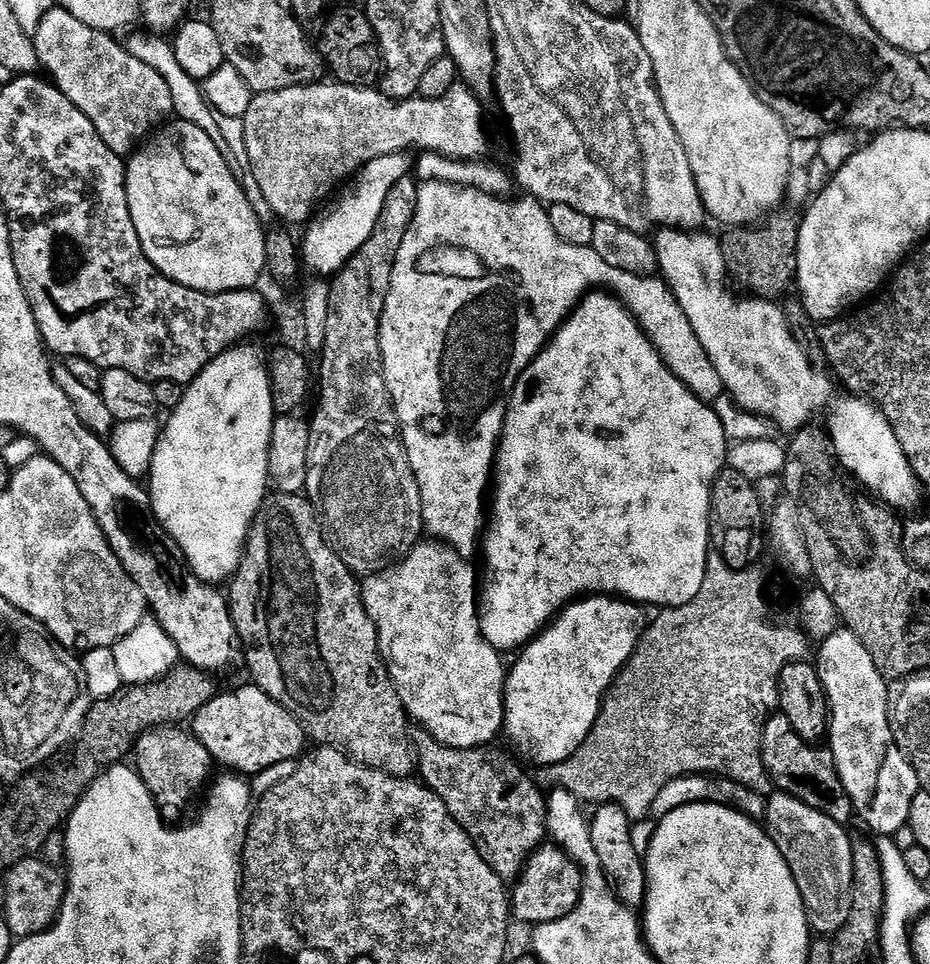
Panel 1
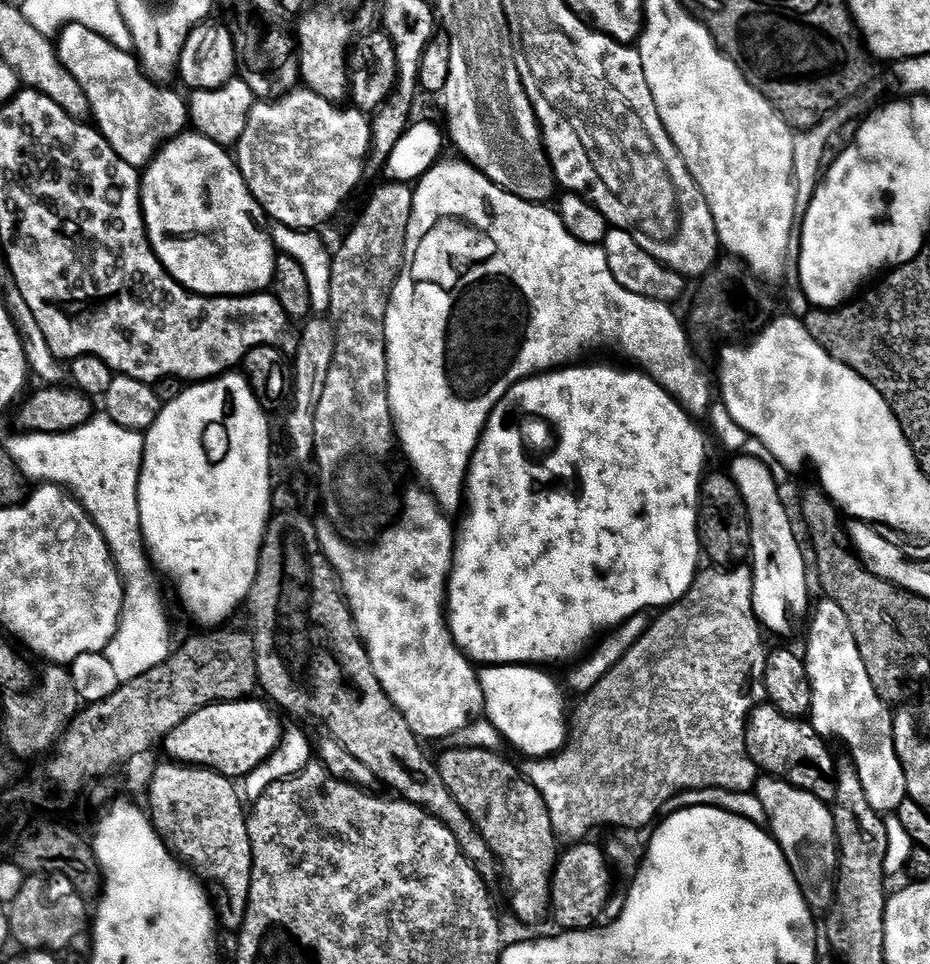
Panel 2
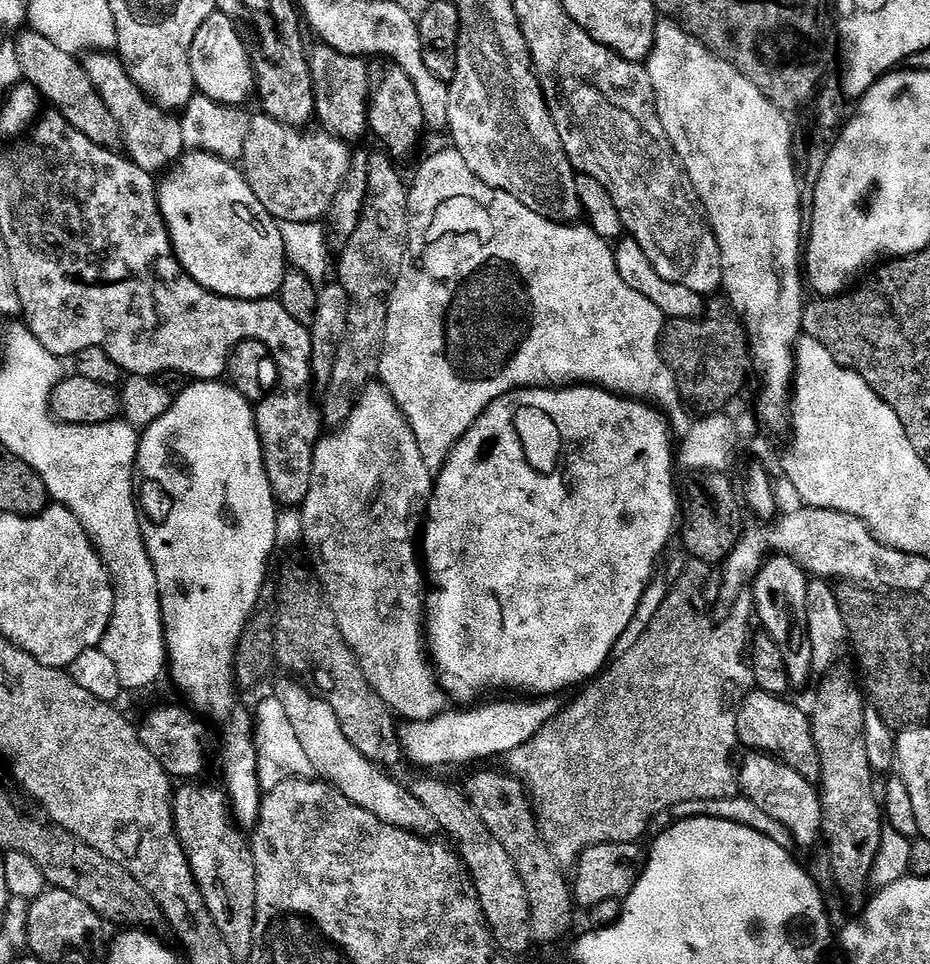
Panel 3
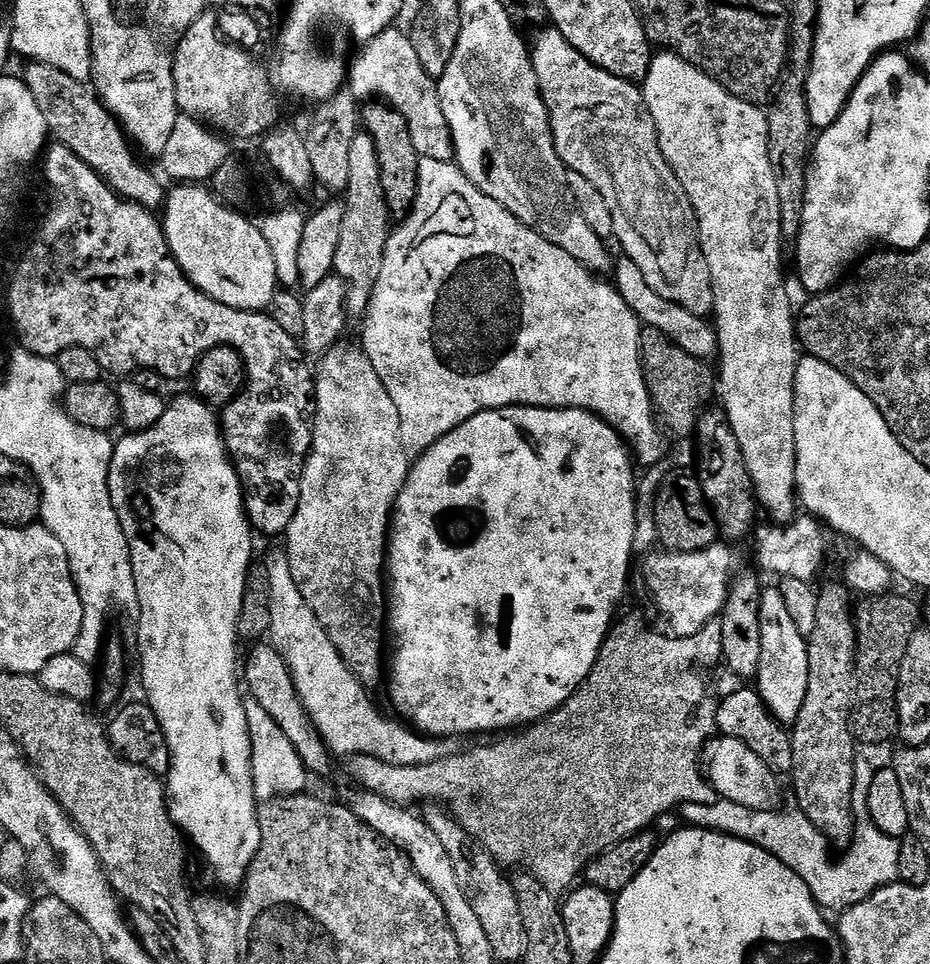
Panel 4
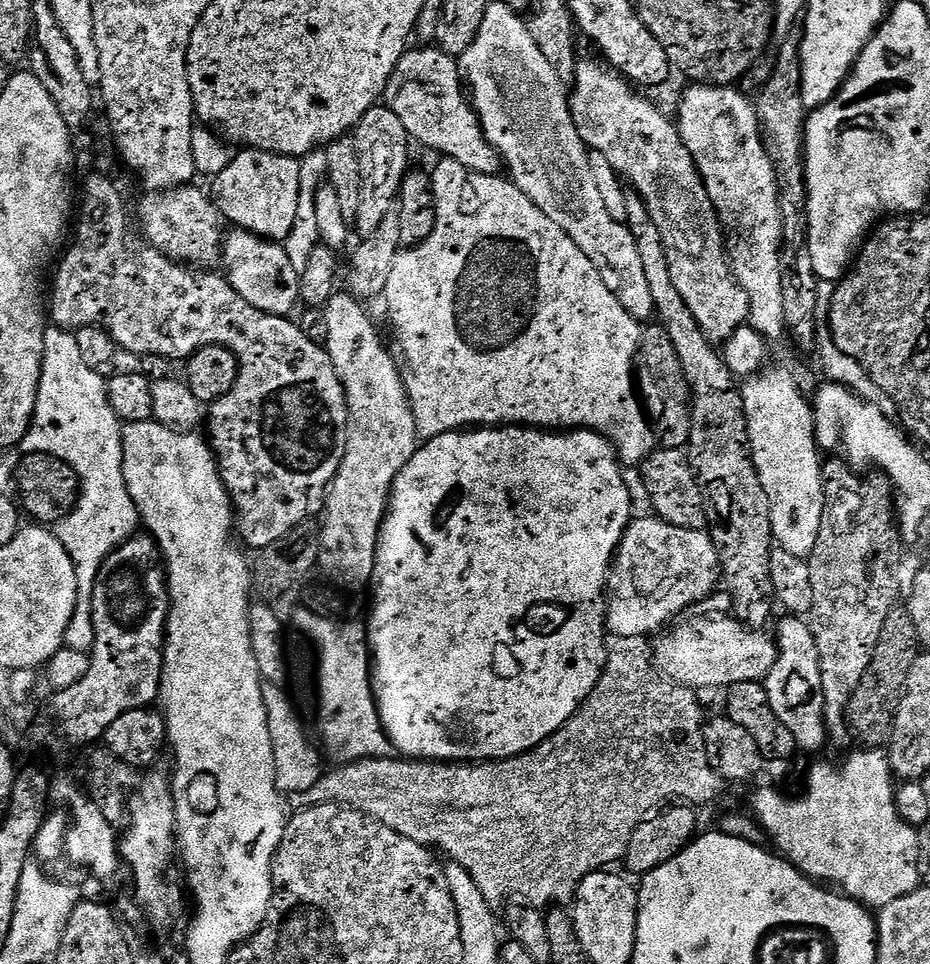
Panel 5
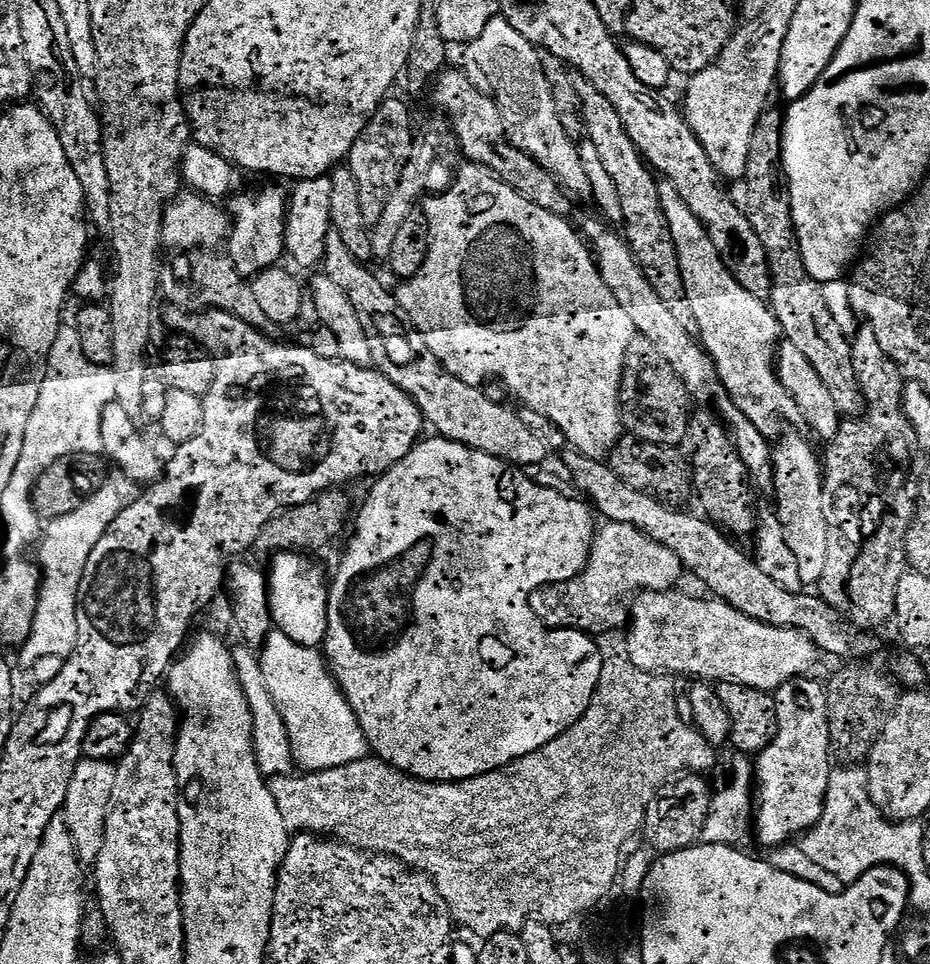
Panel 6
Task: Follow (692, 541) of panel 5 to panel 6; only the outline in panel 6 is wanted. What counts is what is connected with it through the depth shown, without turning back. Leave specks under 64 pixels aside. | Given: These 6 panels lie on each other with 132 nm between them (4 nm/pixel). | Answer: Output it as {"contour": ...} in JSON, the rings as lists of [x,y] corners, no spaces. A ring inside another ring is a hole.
{"contour":[[[605,521],[602,526],[593,535],[588,562],[580,575],[566,583],[549,585],[545,593],[546,601],[539,599],[536,602],[538,618],[556,622],[559,628],[575,627],[599,636],[607,630],[616,630],[620,627],[623,629],[629,623],[632,601],[640,592],[667,592],[679,585],[677,582],[681,574],[684,574],[684,567],[672,550],[654,542],[629,523]]]}

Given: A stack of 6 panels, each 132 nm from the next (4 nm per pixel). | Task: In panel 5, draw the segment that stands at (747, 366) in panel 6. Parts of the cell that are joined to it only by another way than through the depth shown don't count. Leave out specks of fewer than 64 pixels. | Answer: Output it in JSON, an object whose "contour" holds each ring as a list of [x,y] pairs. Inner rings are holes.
{"contour":[[[596,60],[580,64],[596,70],[594,78],[582,78],[575,83],[590,84],[596,92],[596,104],[590,112],[572,113],[579,138],[591,151],[605,155],[621,179],[643,198],[651,220],[662,234],[672,284],[708,339],[716,344],[725,342],[749,321],[749,295],[732,274],[723,225],[700,172],[690,168],[696,164],[681,140],[680,131],[672,132],[677,125],[672,120],[664,122],[660,118],[664,110],[659,105],[652,110],[651,99],[644,104],[645,95],[640,100],[634,98],[636,90],[632,86],[624,88],[629,81],[618,72]]]}

